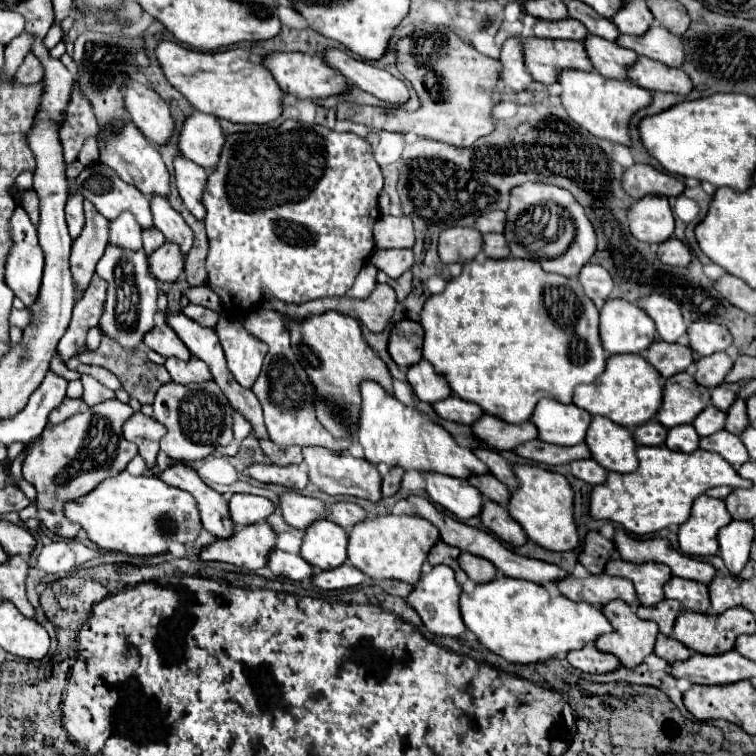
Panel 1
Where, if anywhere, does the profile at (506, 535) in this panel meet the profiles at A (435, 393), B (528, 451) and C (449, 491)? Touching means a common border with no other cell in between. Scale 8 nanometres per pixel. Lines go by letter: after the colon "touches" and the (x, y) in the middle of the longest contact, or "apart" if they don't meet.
A: apart
B: apart
C: touches (482, 508)

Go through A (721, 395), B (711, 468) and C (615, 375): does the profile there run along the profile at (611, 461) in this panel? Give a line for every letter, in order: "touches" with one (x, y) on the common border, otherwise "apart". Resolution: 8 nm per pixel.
A: apart
B: touches (631, 471)
C: touches (612, 421)

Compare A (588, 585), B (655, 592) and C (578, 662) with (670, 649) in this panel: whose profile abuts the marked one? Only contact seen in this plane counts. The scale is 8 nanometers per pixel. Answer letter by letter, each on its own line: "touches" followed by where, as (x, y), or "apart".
A: apart
B: apart
C: apart

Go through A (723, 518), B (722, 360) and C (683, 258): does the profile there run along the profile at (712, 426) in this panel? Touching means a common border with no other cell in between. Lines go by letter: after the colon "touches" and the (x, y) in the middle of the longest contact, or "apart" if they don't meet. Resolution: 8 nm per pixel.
A: apart
B: apart
C: apart

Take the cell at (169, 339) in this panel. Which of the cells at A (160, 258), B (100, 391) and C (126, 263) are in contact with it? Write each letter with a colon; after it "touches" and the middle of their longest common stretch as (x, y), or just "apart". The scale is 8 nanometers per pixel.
A: apart
B: apart
C: touches (148, 332)

